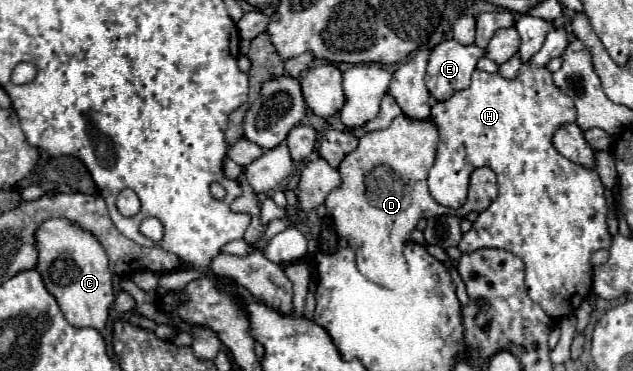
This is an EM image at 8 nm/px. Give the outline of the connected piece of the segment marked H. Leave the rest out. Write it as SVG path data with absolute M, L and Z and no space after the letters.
M551 30L543 48L525 64L521 64L519 74L513 80L501 74L489 74L485 70L475 70L471 86L457 90L451 98L439 100L431 106L431 120L439 130L439 146L433 166L429 168L429 192L435 202L459 208L467 198L467 184L473 170L489 166L497 174L499 196L491 202L487 210L479 214L473 222L471 236L463 236L459 242L461 252L475 252L481 248L501 248L513 252L525 262L525 284L529 298L539 304L553 320L571 316L573 310L591 292L591 256L601 248L611 246L611 236L607 234L605 222L605 188L597 174L591 174L579 164L569 162L553 146L553 134L563 126L577 120L575 102L563 94L553 84L553 74L547 64L557 58L567 48L565 30Z

